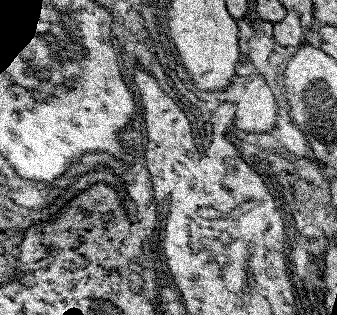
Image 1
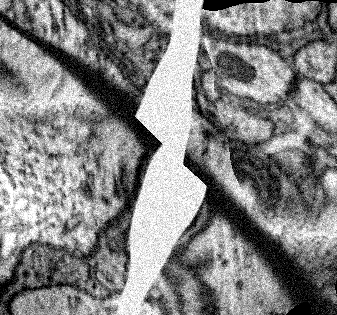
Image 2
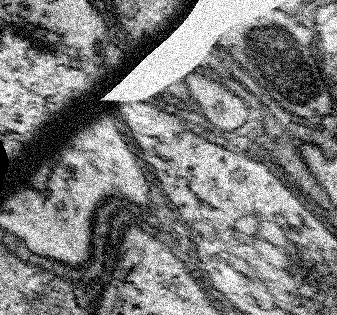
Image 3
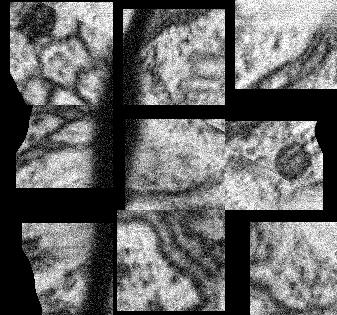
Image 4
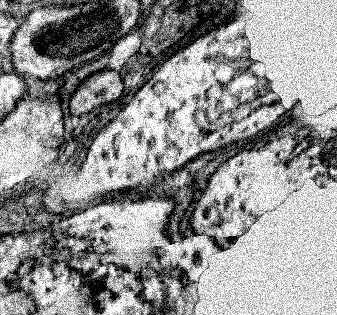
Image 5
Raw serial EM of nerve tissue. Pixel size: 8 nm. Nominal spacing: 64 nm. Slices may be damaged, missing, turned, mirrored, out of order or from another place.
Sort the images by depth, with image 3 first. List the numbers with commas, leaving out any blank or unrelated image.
3, 5, 1, 4, 2

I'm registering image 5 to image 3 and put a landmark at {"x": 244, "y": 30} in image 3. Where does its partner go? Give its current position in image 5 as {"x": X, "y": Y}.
{"x": 32, "y": 60}

